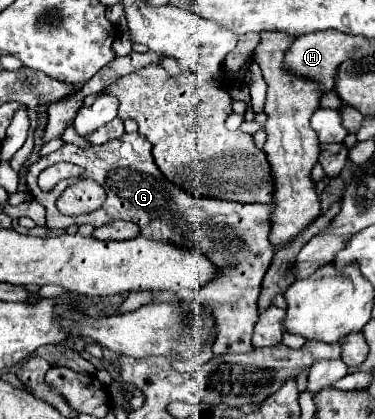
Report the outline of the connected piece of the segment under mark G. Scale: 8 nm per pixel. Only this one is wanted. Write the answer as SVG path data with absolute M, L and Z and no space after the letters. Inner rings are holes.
M124 133L120 139L106 141L102 145L90 145L86 149L64 143L58 151L36 161L28 169L26 183L32 197L46 207L46 223L50 229L68 229L70 225L82 225L82 223L90 223L92 227L102 227L114 219L126 219L126 221L138 223L140 233L148 239L170 241L180 247L192 245L202 253L206 253L212 259L212 263L222 267L222 273L218 275L218 279L214 279L214 283L208 283L208 287L192 295L196 303L208 305L208 311L218 325L218 339L212 345L212 351L214 355L248 353L254 349L252 331L258 321L256 299L260 293L262 277L274 255L274 247L268 243L268 233L270 233L268 217L270 217L272 205L234 203L234 201L220 201L220 199L198 201L164 179L164 175L154 165L150 149L152 149L152 143L140 133ZM60 161L74 163L84 171L80 177L64 179L54 187L54 191L44 193L38 187L38 175L46 167ZM76 179L98 181L106 191L106 201L100 209L92 213L66 217L56 209L56 199L68 185L76 183Z

